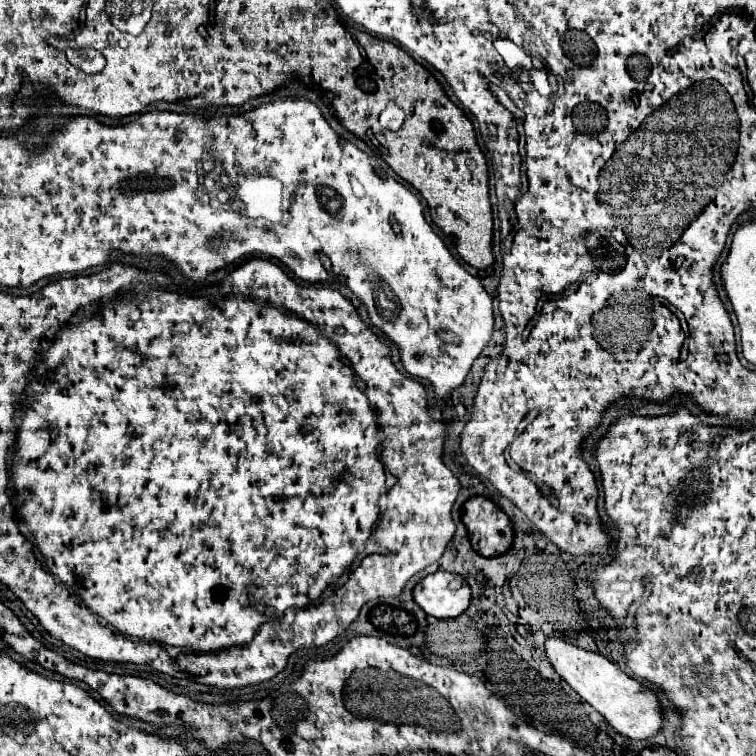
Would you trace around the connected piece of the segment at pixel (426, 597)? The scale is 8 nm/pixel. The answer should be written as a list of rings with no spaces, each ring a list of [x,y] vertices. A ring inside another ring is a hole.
[[[435,572],[425,576],[413,588],[415,604],[429,616],[455,618],[467,610],[471,590],[463,576],[451,572]]]

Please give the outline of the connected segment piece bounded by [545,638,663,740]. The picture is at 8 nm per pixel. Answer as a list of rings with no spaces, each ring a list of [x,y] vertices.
[[[547,638],[545,654],[555,672],[585,700],[589,702],[619,734],[631,740],[647,740],[659,732],[663,726],[661,708],[651,690],[647,690],[641,682],[629,678],[621,672],[613,662],[603,658],[601,654],[583,650],[575,644],[565,642],[563,638]]]

